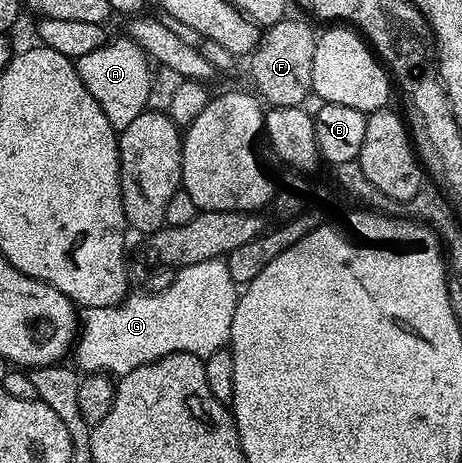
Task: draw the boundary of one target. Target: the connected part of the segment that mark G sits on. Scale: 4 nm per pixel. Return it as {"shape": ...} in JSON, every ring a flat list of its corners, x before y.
{"shape":[[225,258,209,259,208,261,200,261,200,265,188,265,181,268,175,274,172,285,168,285,168,289,164,289,160,293,150,295,149,297,142,297,146,299,132,299,132,297,123,298,118,301,112,307,88,307,81,312,80,326,76,336,76,342,72,348,73,358,78,358,77,366,81,368,83,372,103,372,111,377,121,377,132,373,132,369,140,369,140,365,148,365,154,363,157,359,162,359,166,355,172,353,192,353,199,357,205,357,223,350,230,342,230,330,232,329,232,317,236,313,236,305,238,304,238,296,240,294,239,284,232,281,232,273,228,273,228,265]]}

